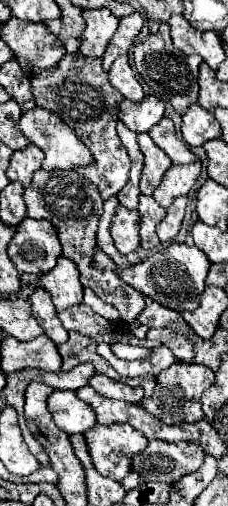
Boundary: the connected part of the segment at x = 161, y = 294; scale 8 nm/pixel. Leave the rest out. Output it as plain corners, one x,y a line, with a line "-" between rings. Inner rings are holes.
173,243
165,251
159,251
159,253
151,255
149,259
145,259
141,263
135,263
129,269
123,269
123,271
119,271
119,267
115,267
115,263
111,263
111,259
107,259
107,255
103,255
101,247
95,247
95,267
115,271
121,277
123,283
127,283
133,289
141,291
143,295
155,299
159,305
183,313
187,309
199,307
199,299
201,299
201,293
205,289
203,281
209,273
211,263
205,257
205,253
199,251
197,247
187,247
183,243

